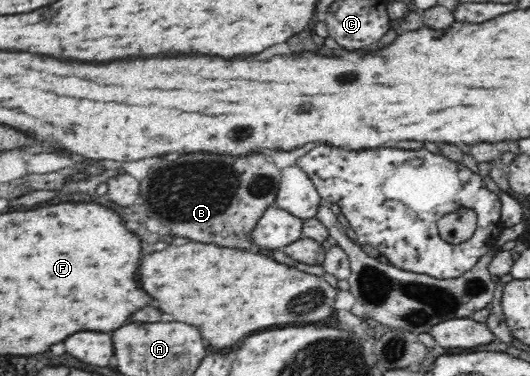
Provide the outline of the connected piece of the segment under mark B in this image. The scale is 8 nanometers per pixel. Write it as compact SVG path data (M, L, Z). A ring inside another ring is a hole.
M168 154L164 158L156 158L146 176L140 182L140 199L150 218L158 220L164 230L174 236L190 238L196 242L232 246L242 250L252 250L254 243L250 232L256 228L263 212L275 206L277 188L280 184L281 169L273 163L271 156L254 154L254 156L210 156L210 154Z

